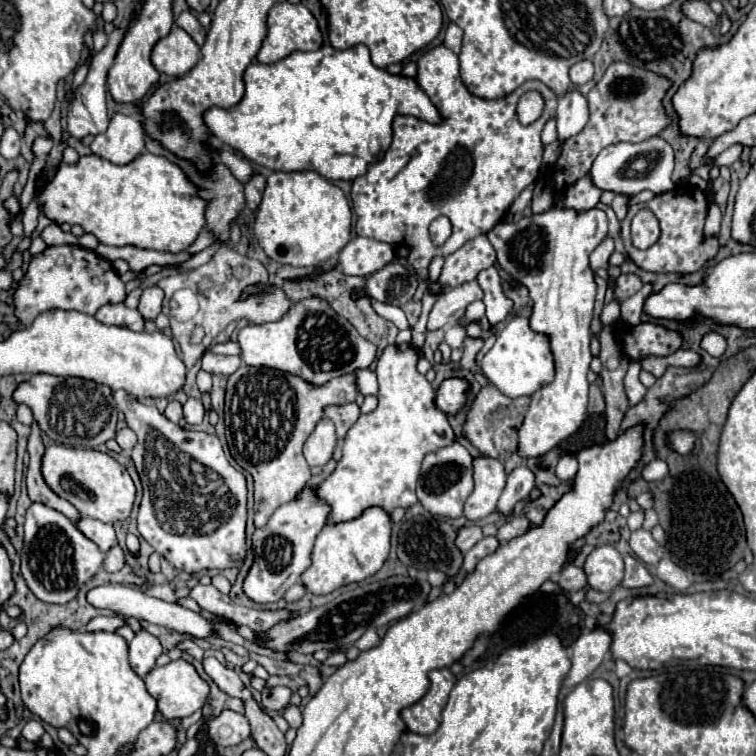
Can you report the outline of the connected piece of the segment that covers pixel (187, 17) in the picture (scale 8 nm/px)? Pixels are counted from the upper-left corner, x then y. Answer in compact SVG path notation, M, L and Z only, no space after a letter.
M182 12L180 16L178 16L178 20L176 20L176 24L180 26L180 28L184 28L194 40L196 40L196 44L204 44L204 40L206 40L206 32L208 32L208 28L204 28L200 22L198 22L198 18L192 14L192 12Z

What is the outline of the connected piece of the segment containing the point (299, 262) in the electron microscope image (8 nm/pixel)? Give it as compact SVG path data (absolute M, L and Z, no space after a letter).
M272 172L268 176L264 198L256 212L254 234L266 256L270 256L272 260L290 266L316 266L318 262L324 262L326 258L334 258L340 254L340 250L350 240L350 228L352 212L348 200L344 192L330 180L322 178L316 172Z

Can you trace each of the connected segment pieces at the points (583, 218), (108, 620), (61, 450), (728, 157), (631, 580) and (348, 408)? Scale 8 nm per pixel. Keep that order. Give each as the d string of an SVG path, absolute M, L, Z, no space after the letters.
M550 208L542 214L522 216L514 222L498 222L490 232L488 238L496 250L498 266L506 270L518 284L528 288L532 298L532 314L530 314L530 328L538 334L550 338L550 350L554 354L556 376L550 384L542 386L532 394L532 402L528 414L524 418L520 430L520 456L532 458L542 456L562 440L578 432L586 418L586 404L588 404L588 380L586 374L590 370L592 354L590 354L590 324L594 314L594 300L596 300L596 282L594 272L590 268L590 254L594 248L608 236L608 216L602 208L590 208L578 212L574 208Z
M98 616L94 618L86 630L104 630L104 632L116 632L120 626L126 626L126 620L122 616Z
M52 444L46 448L42 456L40 470L52 492L68 500L84 516L112 524L116 520L126 520L132 510L136 488L130 474L112 456L100 450L84 450L84 448Z
M732 144L728 150L724 150L720 156L714 158L716 164L718 164L718 166L730 166L730 164L734 164L734 162L740 158L742 148L744 148L742 144Z
M624 556L624 564L626 564L626 574L622 580L624 588L642 588L642 586L652 584L652 576L646 570L644 562L640 562L634 556Z
M350 402L350 404L346 404L346 406L328 406L328 408L324 410L324 416L334 422L336 434L338 434L340 438L344 438L346 432L356 424L356 420L358 420L358 416L360 416L360 408L358 408L356 402Z

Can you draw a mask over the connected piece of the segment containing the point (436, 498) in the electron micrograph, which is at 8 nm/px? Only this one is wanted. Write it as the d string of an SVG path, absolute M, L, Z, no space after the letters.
M454 442L450 446L444 446L436 452L426 454L418 476L418 488L416 488L416 496L424 506L424 510L428 510L434 516L458 518L462 516L464 502L472 494L472 490L474 490L472 454L460 442Z

